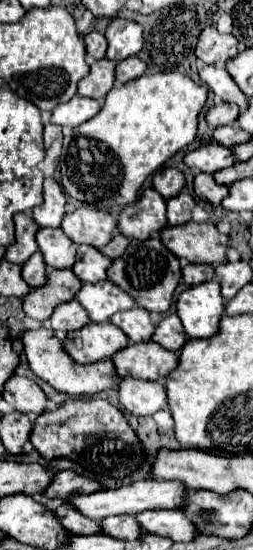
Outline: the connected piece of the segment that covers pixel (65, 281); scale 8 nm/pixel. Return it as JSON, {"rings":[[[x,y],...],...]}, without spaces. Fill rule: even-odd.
{"rings":[[[54,269],[46,275],[46,283],[42,287],[32,289],[24,297],[24,313],[36,321],[46,321],[56,305],[74,299],[80,285],[82,283],[76,279],[72,269]]]}

